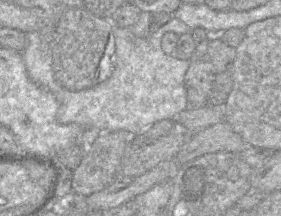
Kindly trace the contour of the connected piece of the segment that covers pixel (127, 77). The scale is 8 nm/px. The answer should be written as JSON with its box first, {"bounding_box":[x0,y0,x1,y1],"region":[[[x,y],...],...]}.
{"bounding_box":[22,17,192,136],"region":[[[175,17],[147,38],[135,36],[128,28],[114,24],[113,27],[114,70],[104,82],[81,91],[70,91],[56,79],[48,39],[38,31],[26,33],[27,46],[22,56],[28,76],[55,95],[59,104],[57,121],[60,124],[77,123],[90,133],[127,131],[135,136],[162,120],[175,120],[180,112],[187,109],[185,75],[191,61],[165,54],[161,49],[161,39],[167,32],[174,32],[179,36],[192,34],[192,28]]]}

